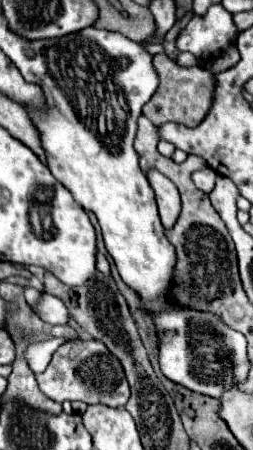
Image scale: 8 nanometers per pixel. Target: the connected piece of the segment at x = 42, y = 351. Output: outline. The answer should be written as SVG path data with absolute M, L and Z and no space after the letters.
M52 338L48 341L30 344L26 349L26 360L31 370L42 373L48 366L52 355L59 346L69 340L64 338Z

